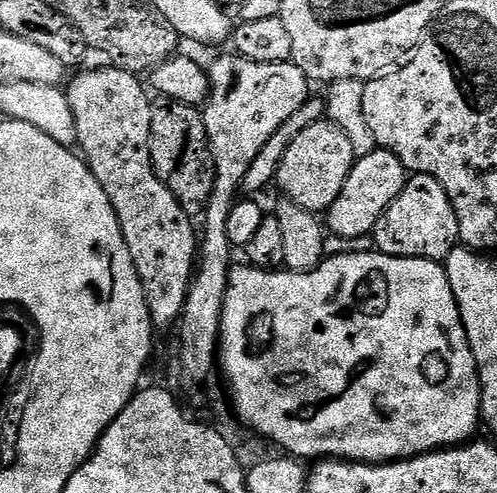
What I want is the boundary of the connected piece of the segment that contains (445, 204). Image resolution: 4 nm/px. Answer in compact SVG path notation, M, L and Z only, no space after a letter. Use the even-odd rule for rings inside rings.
M412 174L401 193L391 204L389 209L377 221L373 232L375 246L383 255L391 255L394 259L434 259L446 260L447 255L459 243L459 230L457 229L457 213L441 185L428 175Z

